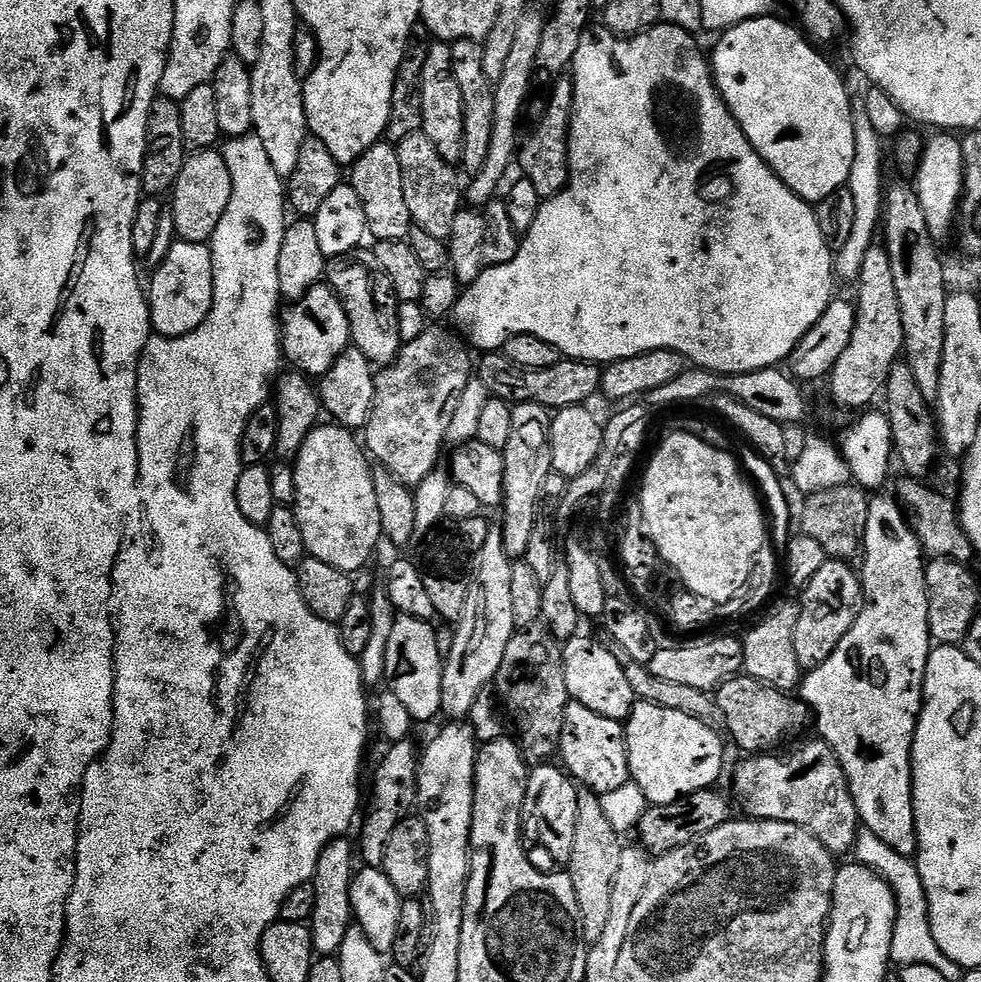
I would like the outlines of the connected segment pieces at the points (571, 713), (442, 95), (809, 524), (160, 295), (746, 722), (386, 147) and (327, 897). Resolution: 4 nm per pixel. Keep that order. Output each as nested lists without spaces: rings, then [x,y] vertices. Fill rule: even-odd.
[[[575,702],[569,703],[564,715],[558,756],[564,759],[563,767],[576,784],[599,797],[626,786],[632,779],[625,725],[614,718],[602,718],[602,714],[594,714],[594,710]]]
[[[436,42],[428,49],[428,57],[424,63],[424,72],[420,76],[420,93],[422,94],[422,118],[424,136],[434,142],[434,150],[442,154],[446,163],[456,166],[464,158],[464,99],[462,90],[456,81],[456,75],[452,73],[452,49],[447,43]]]
[[[852,482],[811,493],[800,512],[803,535],[818,538],[825,554],[831,559],[855,561],[855,556],[857,559],[862,552],[869,499],[869,493]]]
[[[177,239],[170,254],[153,272],[156,273],[152,276],[152,285],[149,283],[146,288],[153,333],[171,338],[198,330],[198,326],[206,322],[214,302],[214,262],[211,247],[208,244]]]
[[[741,674],[720,685],[714,693],[719,715],[724,716],[728,727],[727,735],[744,751],[744,754],[768,754],[779,749],[787,736],[800,732],[810,716],[805,705],[789,693],[779,692],[768,684],[753,680],[747,674]],[[796,699],[796,700],[792,700]],[[777,747],[777,748],[776,748]]]
[[[381,142],[370,146],[361,154],[356,163],[351,165],[350,183],[366,210],[368,236],[373,241],[403,240],[407,241],[413,230],[410,206],[406,206],[406,190],[402,186],[402,166],[398,162],[396,144]]]
[[[348,838],[332,840],[324,847],[318,860],[318,866],[316,867],[314,883],[316,886],[316,893],[318,894],[318,903],[314,906],[314,914],[310,921],[310,927],[312,930],[312,947],[320,956],[336,956],[342,946],[342,938],[346,938],[346,934],[354,926],[350,890],[352,889],[352,877],[354,875],[352,863],[357,863],[358,852],[354,847],[353,841],[352,844],[350,841],[351,839]]]

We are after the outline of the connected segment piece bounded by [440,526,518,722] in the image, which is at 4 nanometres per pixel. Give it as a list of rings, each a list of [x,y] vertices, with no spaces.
[[[496,526],[489,527],[486,546],[482,546],[476,559],[472,593],[468,595],[463,616],[455,625],[453,649],[444,662],[440,711],[445,717],[448,715],[449,721],[460,722],[471,717],[478,694],[499,677],[506,646],[518,628],[516,599],[510,592],[513,563],[513,557],[504,548],[503,531]]]

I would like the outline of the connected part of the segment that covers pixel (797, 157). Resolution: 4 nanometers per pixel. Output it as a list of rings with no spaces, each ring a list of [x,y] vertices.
[[[775,15],[759,16],[757,20],[747,20],[729,28],[727,32],[719,37],[716,49],[710,52],[710,63],[712,75],[716,82],[716,88],[720,91],[720,97],[726,102],[731,110],[732,117],[738,122],[738,126],[746,134],[750,146],[762,157],[774,170],[774,174],[793,194],[800,196],[807,204],[817,206],[824,199],[830,198],[836,191],[843,189],[850,178],[850,170],[854,166],[854,154],[856,153],[856,122],[854,111],[852,112],[852,100],[848,97],[848,88],[844,85],[842,77],[836,73],[836,68],[806,39],[805,33],[799,27],[787,24],[784,20],[775,20]]]

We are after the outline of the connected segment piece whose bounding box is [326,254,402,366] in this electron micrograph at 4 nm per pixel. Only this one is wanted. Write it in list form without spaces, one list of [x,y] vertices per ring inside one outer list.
[[[360,254],[337,256],[327,265],[326,280],[346,310],[354,347],[362,350],[362,354],[366,354],[373,366],[387,366],[396,360],[402,347],[398,330],[398,310],[401,301],[395,298],[379,300],[376,297],[376,287],[379,286],[381,277],[377,269],[369,264]]]

